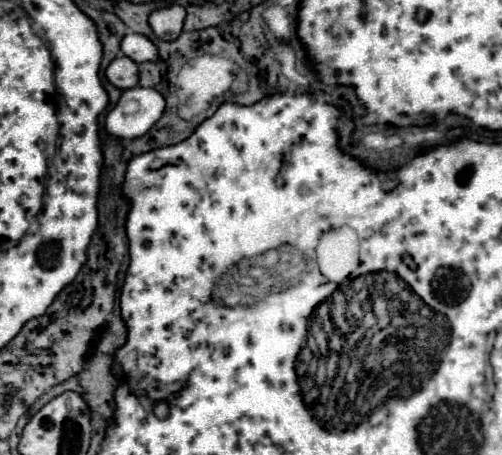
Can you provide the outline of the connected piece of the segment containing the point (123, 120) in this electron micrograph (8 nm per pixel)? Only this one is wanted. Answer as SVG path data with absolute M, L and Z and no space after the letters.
M126 89L116 107L106 115L108 133L124 139L144 135L162 115L164 97L156 89Z

